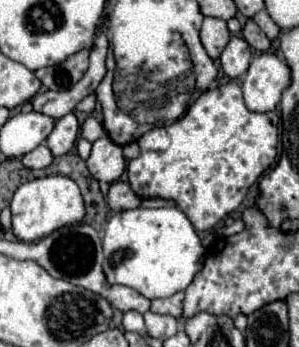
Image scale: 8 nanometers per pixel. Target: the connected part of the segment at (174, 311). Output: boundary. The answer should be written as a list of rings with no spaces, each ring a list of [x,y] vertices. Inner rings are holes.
[[[175,293],[171,297],[165,299],[153,299],[151,301],[151,311],[153,313],[165,313],[165,315],[173,315],[173,317],[181,317],[181,305],[183,305],[183,297],[185,293]]]

